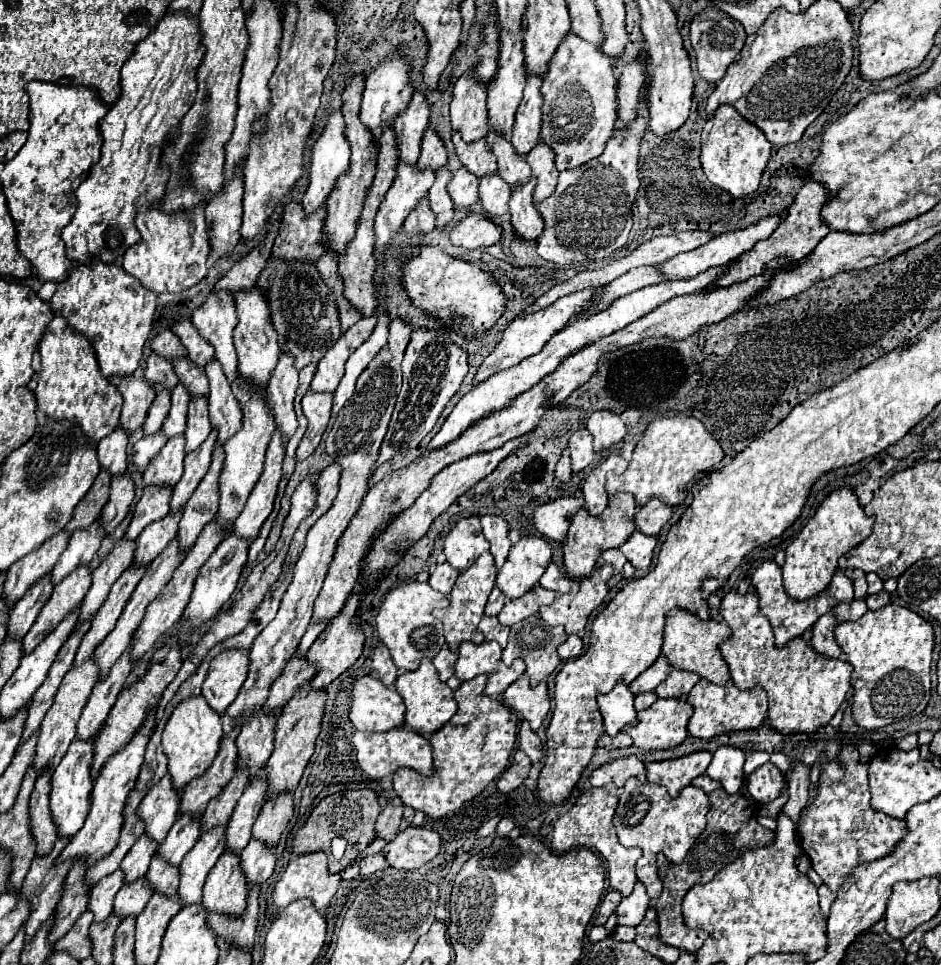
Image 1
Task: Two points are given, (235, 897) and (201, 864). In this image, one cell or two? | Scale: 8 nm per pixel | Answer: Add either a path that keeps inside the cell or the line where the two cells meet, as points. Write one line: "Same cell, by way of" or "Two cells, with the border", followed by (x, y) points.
Two cells, with the border (202, 902), (203, 885), (207, 880), (207, 875), (209, 875), (213, 865), (217, 863), (224, 850)

